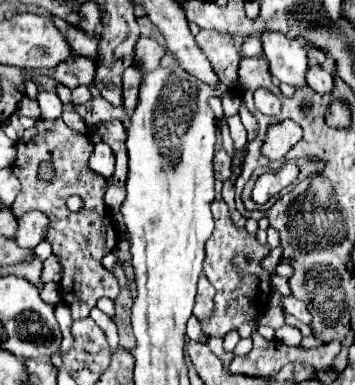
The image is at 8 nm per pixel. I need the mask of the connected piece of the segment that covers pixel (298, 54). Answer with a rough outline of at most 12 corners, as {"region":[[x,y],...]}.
{"region":[[261,33],[269,71],[293,87],[305,85],[307,53],[297,39]]}

